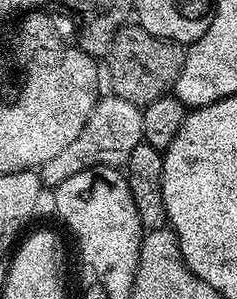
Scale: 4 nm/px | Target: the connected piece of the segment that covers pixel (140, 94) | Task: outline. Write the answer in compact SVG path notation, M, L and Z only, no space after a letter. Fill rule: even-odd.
M127 25L116 33L104 56L104 75L110 78L109 90L124 101L132 101L143 108L160 97L171 94L186 60L186 47L171 39L161 39L148 29Z

